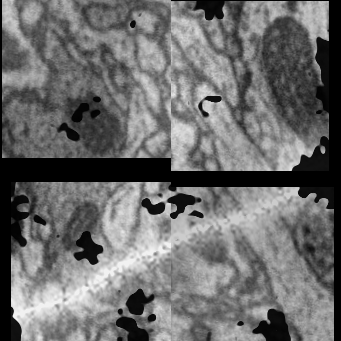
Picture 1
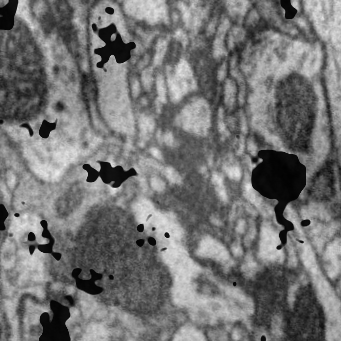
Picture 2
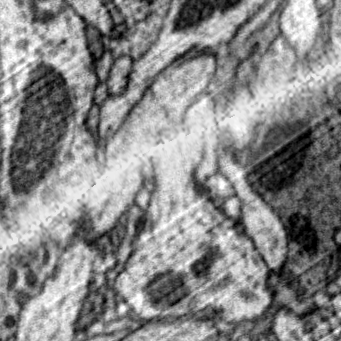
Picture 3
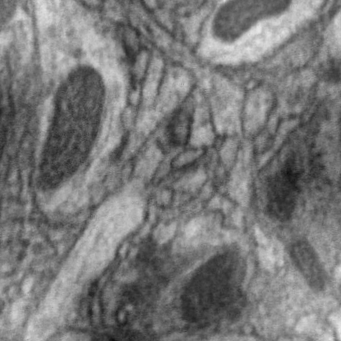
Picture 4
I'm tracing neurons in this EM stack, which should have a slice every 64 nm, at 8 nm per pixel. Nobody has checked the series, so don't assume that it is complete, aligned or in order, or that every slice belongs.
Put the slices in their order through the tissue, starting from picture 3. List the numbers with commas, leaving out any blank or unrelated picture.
3, 1, 4, 2

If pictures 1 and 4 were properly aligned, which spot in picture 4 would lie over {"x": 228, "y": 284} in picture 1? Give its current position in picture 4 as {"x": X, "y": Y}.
{"x": 125, "y": 311}

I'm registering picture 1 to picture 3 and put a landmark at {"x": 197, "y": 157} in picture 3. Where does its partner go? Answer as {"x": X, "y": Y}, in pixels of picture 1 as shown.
{"x": 170, "y": 116}

